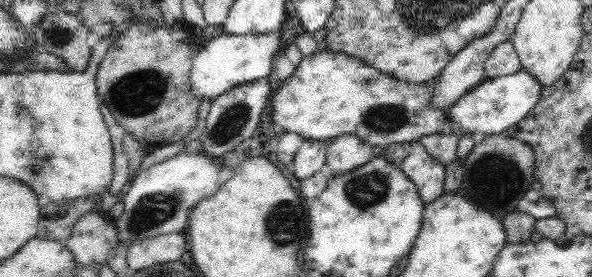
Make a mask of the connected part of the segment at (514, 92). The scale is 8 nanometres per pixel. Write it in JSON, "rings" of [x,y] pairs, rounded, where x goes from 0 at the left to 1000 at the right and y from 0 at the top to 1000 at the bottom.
{"rings":[[[883,245],[840,282],[821,282],[757,390],[755,422],[760,426],[757,444],[762,437],[775,444],[787,480],[801,487],[804,509],[848,484],[899,401],[916,343],[916,318],[909,282],[902,282]]]}

